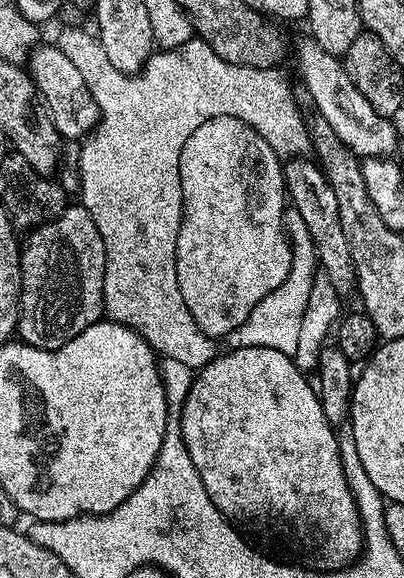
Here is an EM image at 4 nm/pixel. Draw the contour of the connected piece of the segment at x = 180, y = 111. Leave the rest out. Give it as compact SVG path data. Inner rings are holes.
M65 28L55 39L55 46L67 54L67 59L75 62L79 69L79 74L83 74L83 82L87 90L91 90L91 98L95 98L97 115L99 117L96 128L84 137L85 145L81 148L81 200L80 207L86 208L103 238L105 247L105 278L103 280L103 298L105 299L104 315L115 324L125 324L128 328L133 328L161 358L175 358L175 362L183 362L183 366L200 370L208 366L211 361L219 355L214 337L202 332L201 328L191 318L191 310L187 310L187 302L183 302L183 294L179 290L179 278L177 277L177 259L175 250L179 242L179 230L181 229L181 219L183 218L183 190L181 189L181 179L179 178L179 158L183 154L183 146L187 146L187 138L203 126L211 118L220 116L230 116L231 118L247 122L253 129L263 137L263 139L276 150L278 156L282 158L301 158L310 151L311 141L309 139L309 126L306 117L301 117L301 112L297 109L297 100L293 97L293 88L289 85L287 77L276 67L269 69L253 69L247 66L232 65L231 62L224 61L207 42L198 38L192 38L185 45L176 51L154 51L149 57L144 68L140 72L127 73L115 70L111 66L111 58L107 58L107 50L103 50L100 39L92 31L84 32L81 28Z

